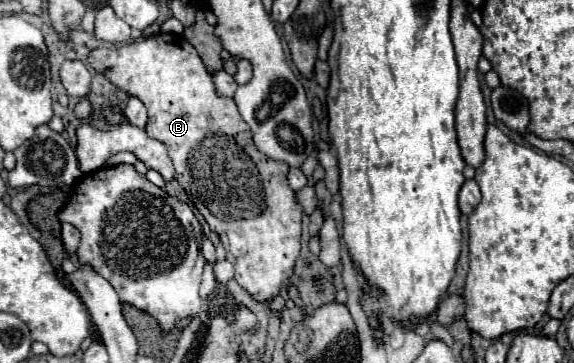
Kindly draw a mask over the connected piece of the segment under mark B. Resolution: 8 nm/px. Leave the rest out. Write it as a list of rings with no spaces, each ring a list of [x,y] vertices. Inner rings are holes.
[[[158,33],[146,39],[138,39],[136,43],[122,45],[118,49],[106,49],[106,47],[94,49],[88,55],[88,65],[98,73],[106,75],[116,87],[124,89],[128,95],[138,97],[146,105],[148,109],[146,133],[168,147],[170,159],[174,161],[176,167],[176,181],[184,187],[196,209],[204,215],[210,229],[220,235],[220,241],[228,253],[226,259],[236,269],[238,285],[244,291],[248,291],[250,297],[258,303],[274,299],[274,283],[276,283],[276,295],[280,295],[284,283],[292,277],[296,259],[300,255],[300,223],[302,223],[302,209],[296,203],[296,195],[286,179],[288,165],[284,161],[274,161],[256,149],[250,127],[240,117],[236,103],[232,99],[224,99],[214,93],[212,77],[204,67],[200,55],[196,53],[196,49],[182,35]]]

